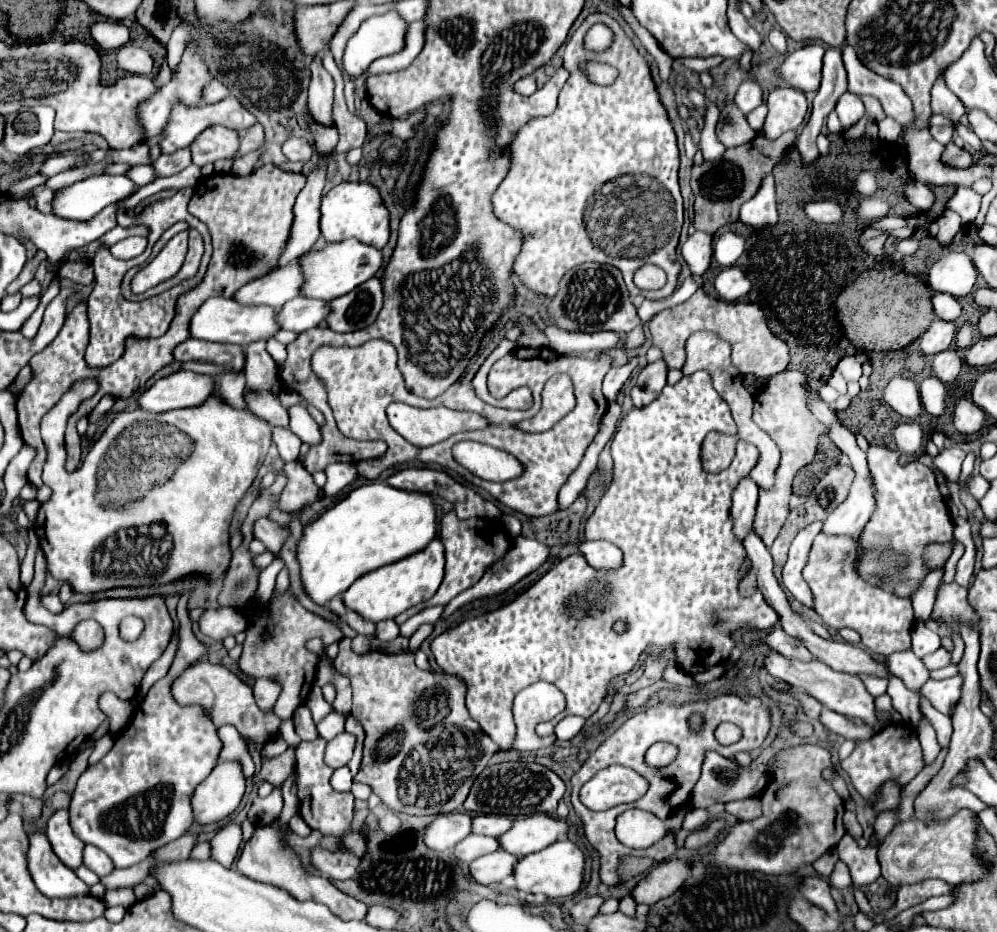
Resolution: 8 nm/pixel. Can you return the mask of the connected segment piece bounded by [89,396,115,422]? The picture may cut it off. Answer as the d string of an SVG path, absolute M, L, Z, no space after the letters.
M105 396L97 406L95 406L95 410L89 414L91 418L91 422L95 422L95 420L99 420L107 410L111 410L111 406L113 406L113 402L115 402L115 396Z

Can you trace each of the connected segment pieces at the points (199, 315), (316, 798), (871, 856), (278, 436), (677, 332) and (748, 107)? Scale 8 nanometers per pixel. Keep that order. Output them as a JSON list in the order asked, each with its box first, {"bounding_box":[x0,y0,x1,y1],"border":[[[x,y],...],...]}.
[{"bounding_box":[189,298,277,344],"border":[[[209,298],[205,300],[199,310],[193,314],[189,322],[189,334],[197,340],[209,342],[229,342],[229,344],[249,344],[255,340],[269,340],[277,330],[275,322],[275,308],[271,306],[241,306],[229,298]]]},{"bounding_box":[295,738,353,838],"border":[[[317,738],[313,742],[301,742],[295,750],[297,750],[297,766],[295,766],[295,774],[297,774],[297,786],[299,786],[299,814],[303,816],[303,820],[313,828],[313,830],[321,830],[327,836],[335,836],[341,838],[353,818],[353,794],[351,792],[335,792],[329,786],[329,778],[333,774],[333,770],[323,762],[323,750],[325,750],[325,740]]]},{"bounding_box":[837,834,881,886],"border":[[[845,834],[837,844],[839,858],[849,866],[853,886],[867,886],[881,876],[881,866],[877,860],[881,842],[871,834],[867,848],[859,848],[857,842],[851,842],[851,836]]]},{"bounding_box":[273,428,301,463],"border":[[[273,428],[273,442],[279,448],[279,455],[285,463],[296,461],[299,458],[301,440],[289,428]]]},{"bounding_box":[649,290,791,380],"border":[[[697,290],[683,304],[675,308],[665,308],[659,314],[655,314],[655,318],[649,322],[649,330],[653,334],[653,346],[661,348],[669,368],[681,368],[685,364],[687,338],[703,330],[715,332],[717,336],[721,336],[731,344],[733,366],[739,368],[743,374],[755,374],[761,380],[769,380],[771,376],[787,370],[791,362],[789,346],[767,328],[765,314],[757,304],[717,300],[707,296],[703,290]]]},{"bounding_box":[735,80,761,114],"border":[[[745,80],[735,94],[735,104],[743,114],[749,114],[751,110],[755,110],[761,104],[759,84],[755,80]]]}]

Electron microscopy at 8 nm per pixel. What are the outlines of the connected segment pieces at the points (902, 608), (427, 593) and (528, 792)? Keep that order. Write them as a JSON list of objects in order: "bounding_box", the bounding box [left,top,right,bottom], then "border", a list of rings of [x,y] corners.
[{"bounding_box":[803,532,915,656],"border":[[[823,532],[815,538],[809,562],[803,568],[803,578],[815,596],[815,612],[829,628],[857,630],[861,634],[861,644],[875,654],[889,656],[891,652],[907,650],[915,624],[911,596],[899,598],[883,586],[867,582],[859,574],[859,540],[859,536],[823,536]]]},{"bounding_box":[343,538,445,622],"border":[[[433,538],[421,552],[415,552],[403,560],[397,560],[389,566],[381,566],[363,578],[357,578],[349,590],[343,592],[343,604],[357,612],[359,616],[371,620],[371,622],[381,622],[395,618],[403,610],[427,602],[439,588],[443,580],[443,566],[445,566],[445,556],[443,556],[443,544],[439,544],[439,538]]]},{"bounding_box":[465,762,565,816],"border":[[[501,762],[487,766],[475,780],[465,810],[479,814],[503,814],[503,816],[533,816],[533,814],[555,814],[557,802],[565,794],[565,782],[549,768],[537,762]]]}]

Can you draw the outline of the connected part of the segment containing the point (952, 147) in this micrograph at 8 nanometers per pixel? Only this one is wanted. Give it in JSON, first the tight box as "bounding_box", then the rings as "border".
{"bounding_box":[943,144,973,168],"border":[[[949,144],[949,146],[945,146],[943,162],[957,166],[957,168],[967,168],[973,164],[973,154],[967,148],[959,148],[957,144]]]}

